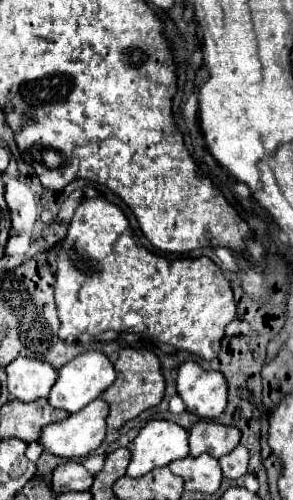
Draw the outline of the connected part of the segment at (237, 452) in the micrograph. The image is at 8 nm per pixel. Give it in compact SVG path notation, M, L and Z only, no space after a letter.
M237 445L229 455L219 459L223 475L227 479L239 479L247 473L247 463L249 463L249 451L243 445Z

